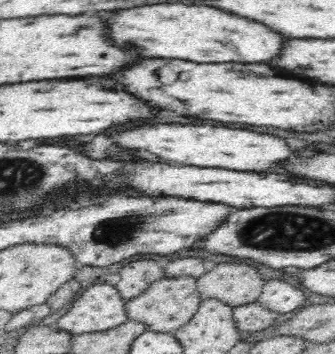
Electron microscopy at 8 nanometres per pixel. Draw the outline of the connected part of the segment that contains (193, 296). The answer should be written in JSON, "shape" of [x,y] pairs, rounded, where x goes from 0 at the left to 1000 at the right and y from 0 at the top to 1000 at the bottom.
{"shape":[[[493,780],[463,794],[427,833],[376,850],[373,873],[382,901],[430,912],[451,935],[519,941],[570,907],[570,898],[588,884],[597,856],[606,853],[594,839],[594,822],[582,822],[588,794],[588,785],[567,780],[540,780],[528,788],[499,788]]]}

